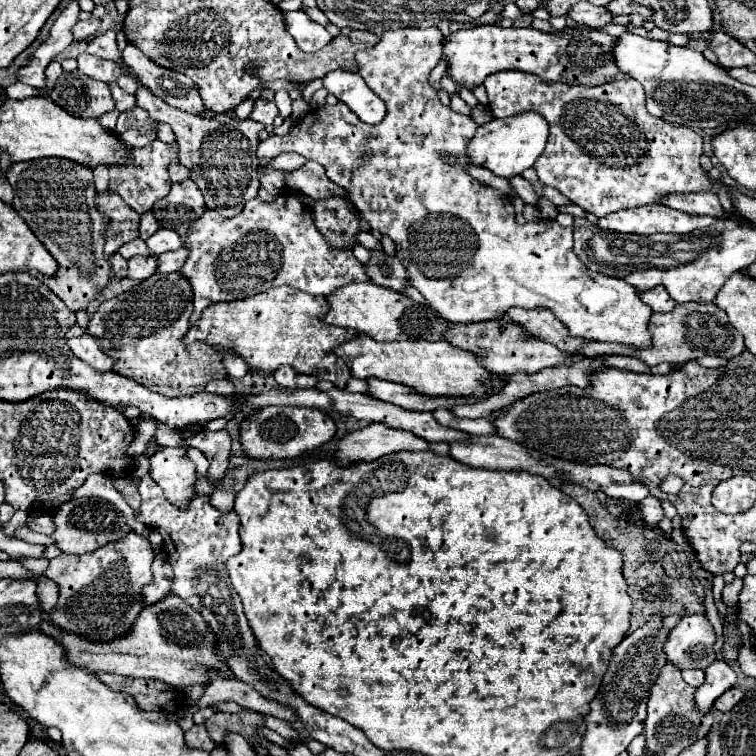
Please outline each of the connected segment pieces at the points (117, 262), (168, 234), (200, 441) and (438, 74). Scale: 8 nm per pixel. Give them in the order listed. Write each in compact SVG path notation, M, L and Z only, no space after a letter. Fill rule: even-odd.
M112 253L112 255L108 257L108 261L110 261L112 269L114 269L114 275L116 275L116 279L122 279L122 277L126 277L128 263L126 263L126 259L124 259L120 253Z
M158 229L154 235L150 235L146 239L146 245L150 249L152 255L160 255L160 253L166 253L166 251L174 251L174 249L180 249L184 243L180 239L180 235L172 229Z
M202 431L196 437L184 439L184 443L188 447L200 449L210 461L210 469L208 469L210 483L216 483L218 479L224 477L228 469L228 457L230 457L230 435L226 431L216 431L216 433Z
M441 59L438 65L430 73L429 83L434 89L436 89L436 91L439 91L440 89L442 89L440 84L440 79L444 75L446 69L447 67L446 67L445 60Z

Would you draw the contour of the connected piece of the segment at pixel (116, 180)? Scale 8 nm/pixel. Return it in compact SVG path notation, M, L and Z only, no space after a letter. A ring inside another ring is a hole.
M154 139L152 143L148 143L146 147L140 149L130 149L130 157L128 163L124 165L112 165L110 167L110 183L108 183L108 191L120 195L134 211L138 211L140 215L150 211L154 207L154 203L158 199L162 199L164 195L168 195L170 191L170 175L168 175L168 165L174 161L178 163L178 143L164 143L160 139Z

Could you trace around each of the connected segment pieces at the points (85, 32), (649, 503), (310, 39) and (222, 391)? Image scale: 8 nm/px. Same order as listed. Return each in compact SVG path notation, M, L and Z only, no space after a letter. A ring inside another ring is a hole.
M88 17L84 21L78 21L76 27L74 27L74 31L72 31L74 39L88 39L88 37L96 35L100 23L102 23L102 19L98 19L98 17Z
M652 495L640 503L640 511L642 511L644 521L646 521L650 527L658 527L658 523L664 519L664 511L662 511L660 499L656 499L656 497L652 497Z
M300 9L284 11L284 23L286 23L288 33L300 45L300 49L308 53L320 51L332 39L328 29L324 25L314 23L306 11L300 11Z
M214 379L206 385L206 391L218 395L234 395L234 383L230 379Z

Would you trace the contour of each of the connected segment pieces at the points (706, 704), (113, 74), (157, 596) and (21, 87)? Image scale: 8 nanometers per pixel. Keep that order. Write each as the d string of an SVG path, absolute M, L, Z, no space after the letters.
M714 661L706 669L706 681L696 689L696 707L700 715L712 711L714 701L736 683L736 673L726 661Z
M78 55L78 71L104 83L116 81L122 75L122 69L114 61L100 59L96 55Z
M158 551L154 561L152 561L152 583L144 585L144 593L142 593L142 599L144 599L144 607L150 607L158 601L162 601L164 597L168 597L172 593L172 579L174 579L174 573L172 573L172 565L168 563L168 557L164 551Z
M16 81L14 84L6 88L6 96L10 99L24 99L33 96L39 96L41 92L34 88L29 88L28 85L23 84L20 81Z

